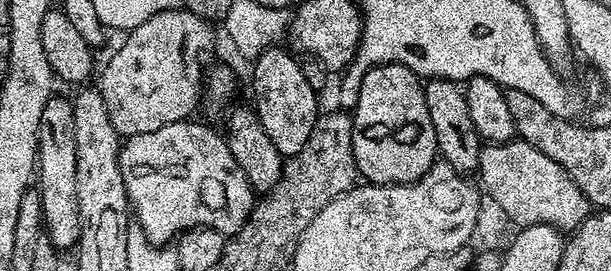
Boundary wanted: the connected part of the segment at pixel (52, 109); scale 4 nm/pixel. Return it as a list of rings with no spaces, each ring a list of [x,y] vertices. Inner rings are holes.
[[[60,94],[49,98],[39,118],[37,131],[37,189],[44,214],[44,231],[56,249],[71,249],[78,243],[80,218],[76,195],[76,149],[73,104]]]

